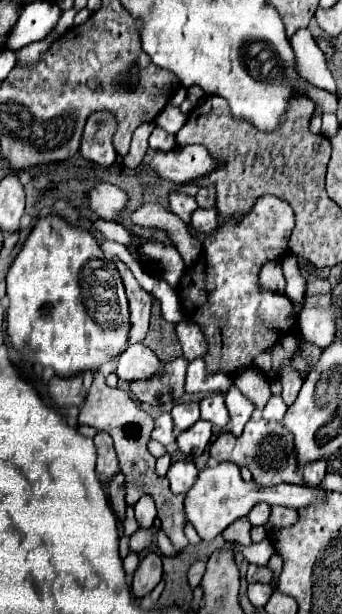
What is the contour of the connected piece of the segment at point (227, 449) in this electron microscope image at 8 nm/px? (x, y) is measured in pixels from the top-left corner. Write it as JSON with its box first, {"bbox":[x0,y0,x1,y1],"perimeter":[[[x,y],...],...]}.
{"bbox":[210,419,302,485],"perimeter":[[[250,419],[240,437],[232,433],[220,433],[210,445],[210,457],[216,461],[232,461],[238,467],[248,467],[258,485],[278,485],[278,483],[302,483],[302,475],[296,467],[296,457],[292,453],[292,435],[284,431],[278,421],[254,421]]]}

